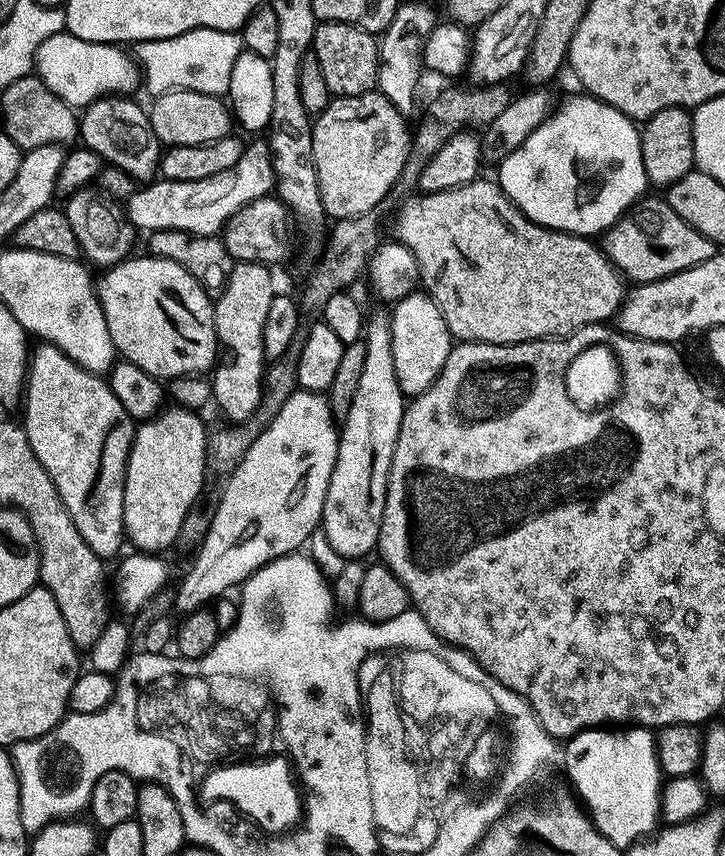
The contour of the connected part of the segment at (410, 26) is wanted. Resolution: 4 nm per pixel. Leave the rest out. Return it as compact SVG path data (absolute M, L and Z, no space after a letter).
M401 3L394 22L383 33L380 40L380 82L378 91L383 94L399 112L411 114L416 108L416 91L422 82L426 69L423 60L424 39L437 28L440 18L426 4Z

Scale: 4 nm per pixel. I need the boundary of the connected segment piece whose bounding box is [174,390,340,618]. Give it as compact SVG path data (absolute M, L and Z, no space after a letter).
M297 390L225 484L214 526L200 545L196 565L189 570L180 593L174 596L175 615L190 617L201 611L207 600L227 597L231 588L239 589L268 564L299 553L315 532L317 535L324 523L326 494L330 490L330 478L334 478L339 449L340 430L327 397L323 393Z

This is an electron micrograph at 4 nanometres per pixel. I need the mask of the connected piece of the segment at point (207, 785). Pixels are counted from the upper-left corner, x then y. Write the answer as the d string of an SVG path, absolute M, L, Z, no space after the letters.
M273 756L257 762L238 762L213 769L200 786L205 803L232 803L249 821L269 835L284 835L293 831L304 814L304 802L291 761Z

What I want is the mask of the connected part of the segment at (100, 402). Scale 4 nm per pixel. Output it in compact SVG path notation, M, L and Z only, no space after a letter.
M44 342L39 347L30 356L22 426L38 462L46 466L46 474L58 486L78 534L86 538L86 546L96 556L108 562L126 545L126 474L138 424L126 414L126 406L118 402L107 379L87 372L52 344Z

